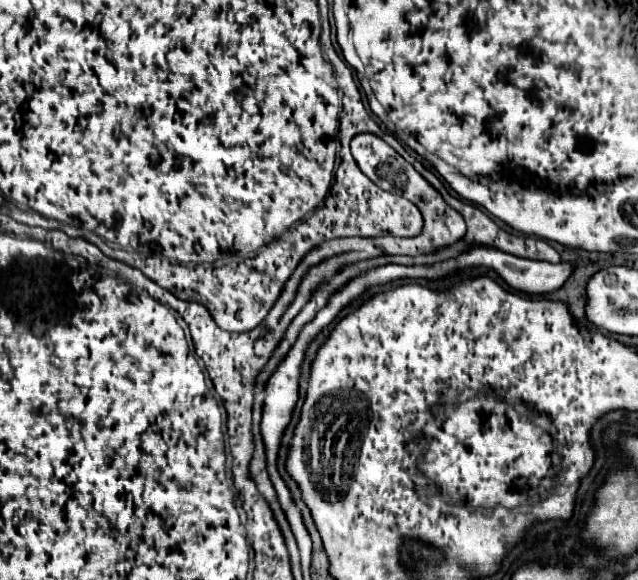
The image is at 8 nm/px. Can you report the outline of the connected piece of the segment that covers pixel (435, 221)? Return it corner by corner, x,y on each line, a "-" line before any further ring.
361,133
355,135
351,141
351,153
353,159
357,161
359,169
381,189
403,189
403,197
413,201
419,209
421,215
425,219
425,227
423,233
411,239
403,239
403,237
373,237
373,239
363,239
365,241
365,253
371,257
379,257
379,255
409,255
409,257
417,257
417,255
427,255
433,251
439,251
443,247
449,247
451,243
457,243
459,239
465,237
465,221
461,217
461,213
457,213
455,209
451,209
441,195
399,155
395,153
383,139
369,135
369,133

